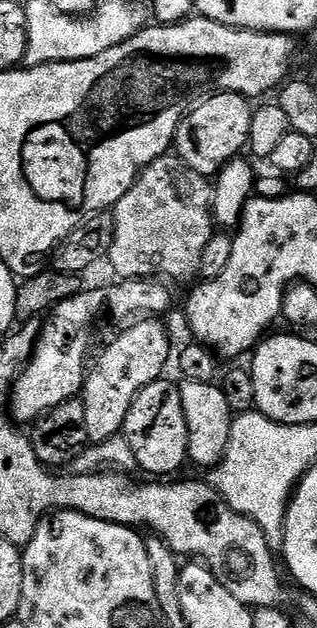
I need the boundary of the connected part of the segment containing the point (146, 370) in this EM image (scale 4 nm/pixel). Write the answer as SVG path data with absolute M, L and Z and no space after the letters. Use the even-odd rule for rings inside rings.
M138 318L133 321L102 353L98 361L92 364L84 377L80 398L84 402L85 425L88 426L88 438L91 442L99 444L108 438L119 435L125 429L128 410L132 402L152 381L159 379L166 368L166 363L171 363L172 348L170 352L170 336L166 333L163 321L158 318Z

